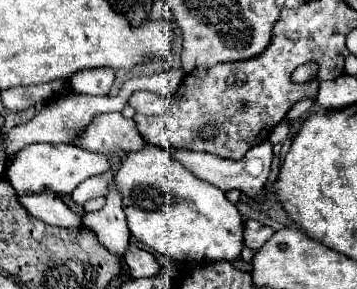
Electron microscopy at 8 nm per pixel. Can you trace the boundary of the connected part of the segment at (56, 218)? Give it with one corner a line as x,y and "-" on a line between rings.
45,191
45,193
25,193
19,195
19,203
37,219
59,225
59,227
75,227
81,225
81,217
75,215
59,195

